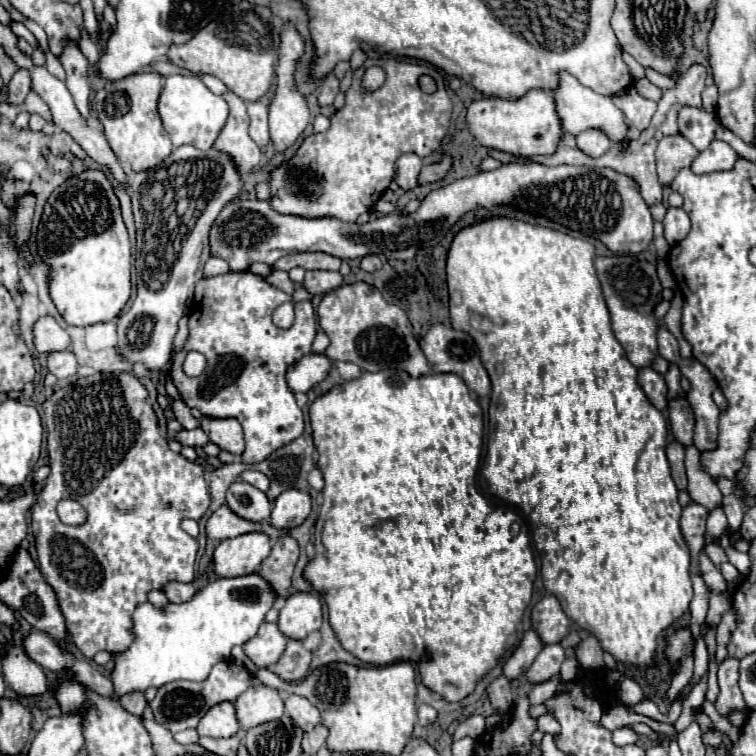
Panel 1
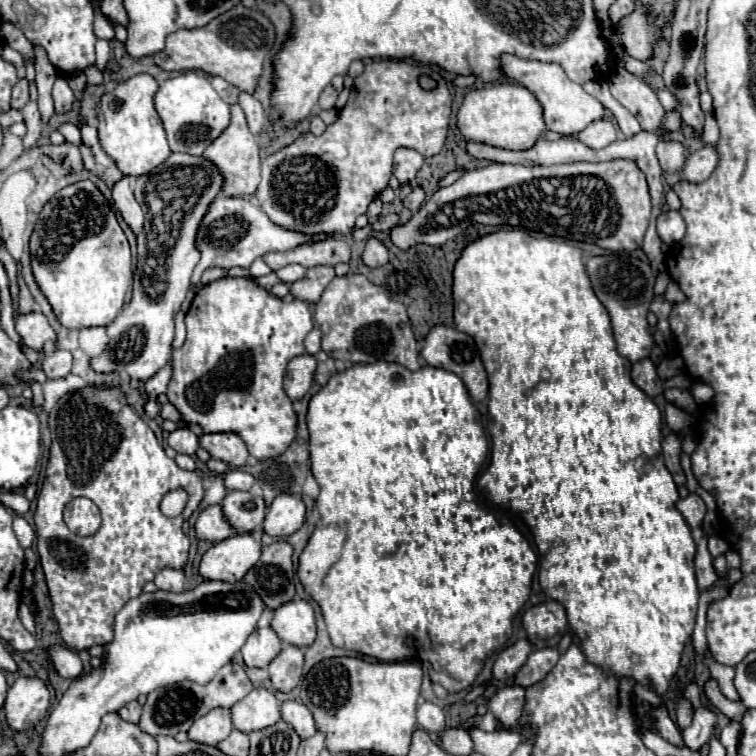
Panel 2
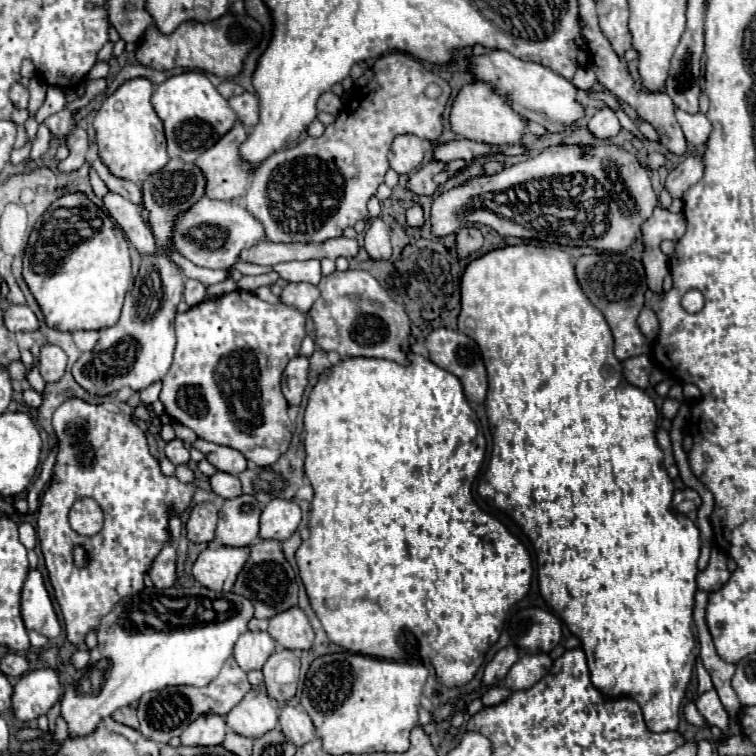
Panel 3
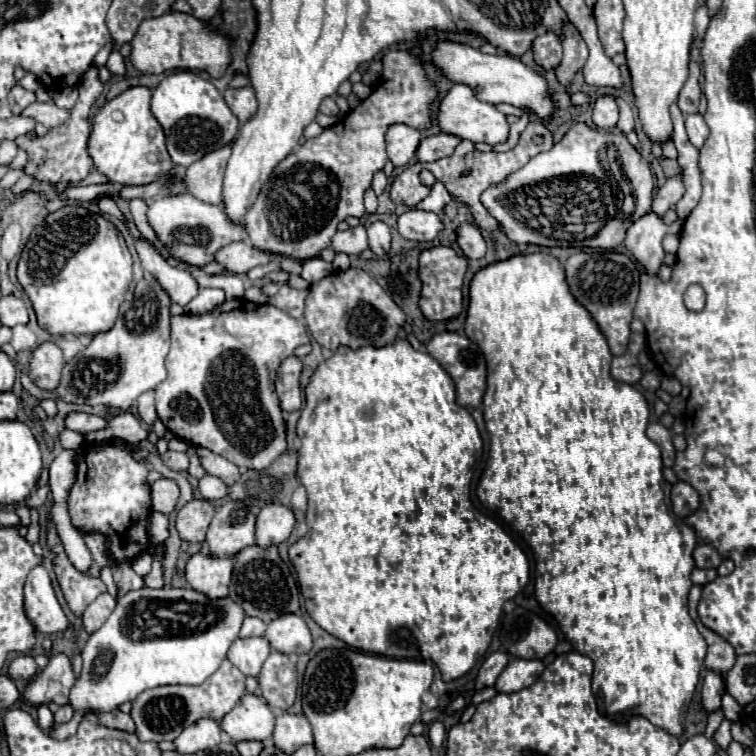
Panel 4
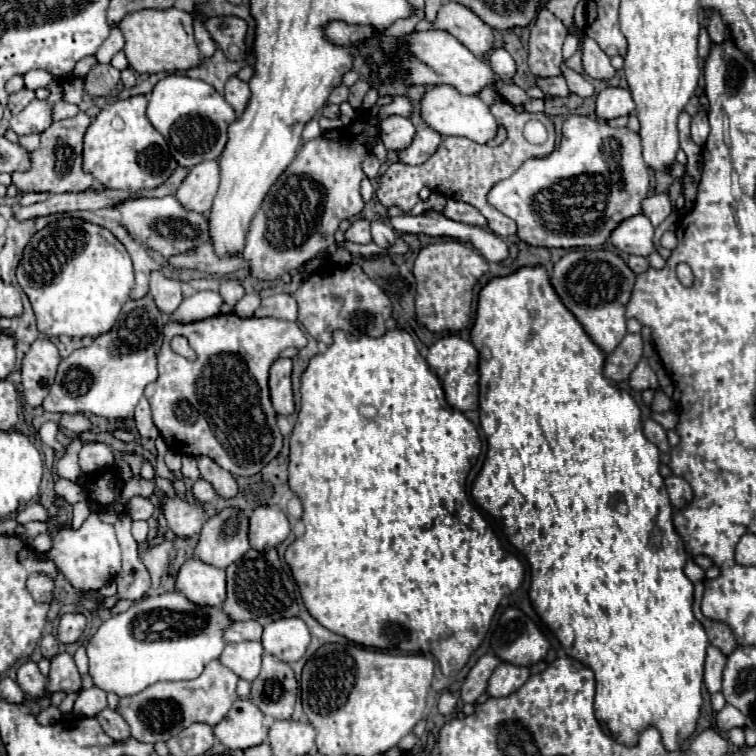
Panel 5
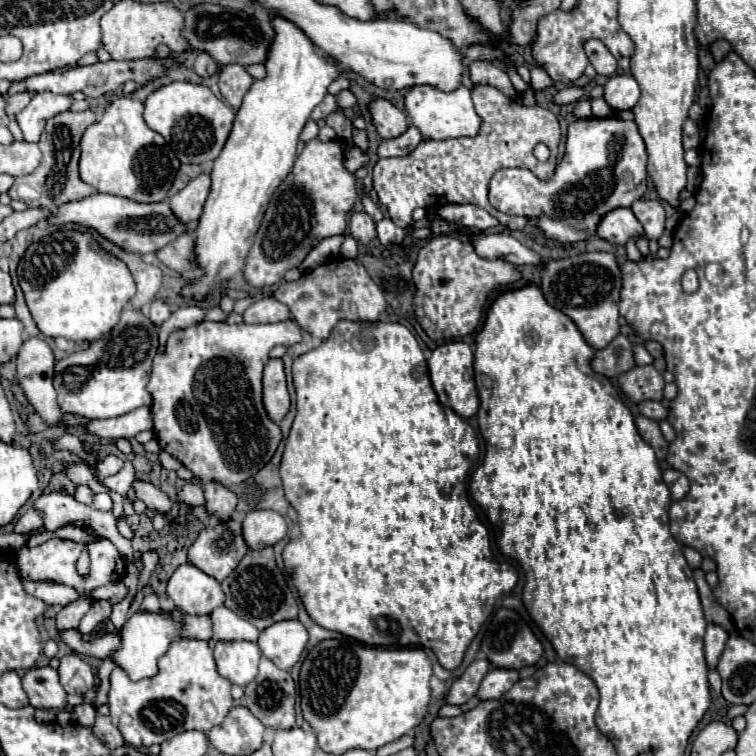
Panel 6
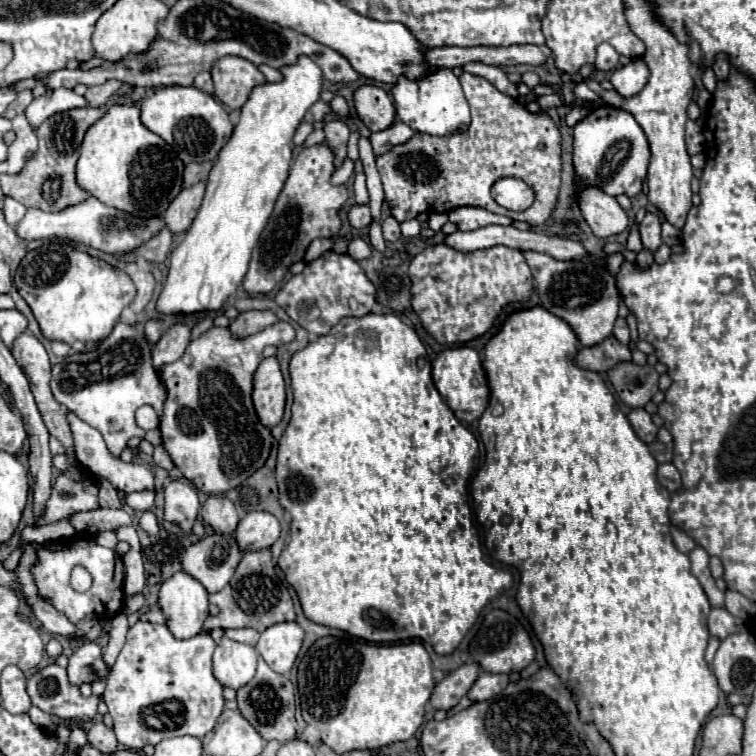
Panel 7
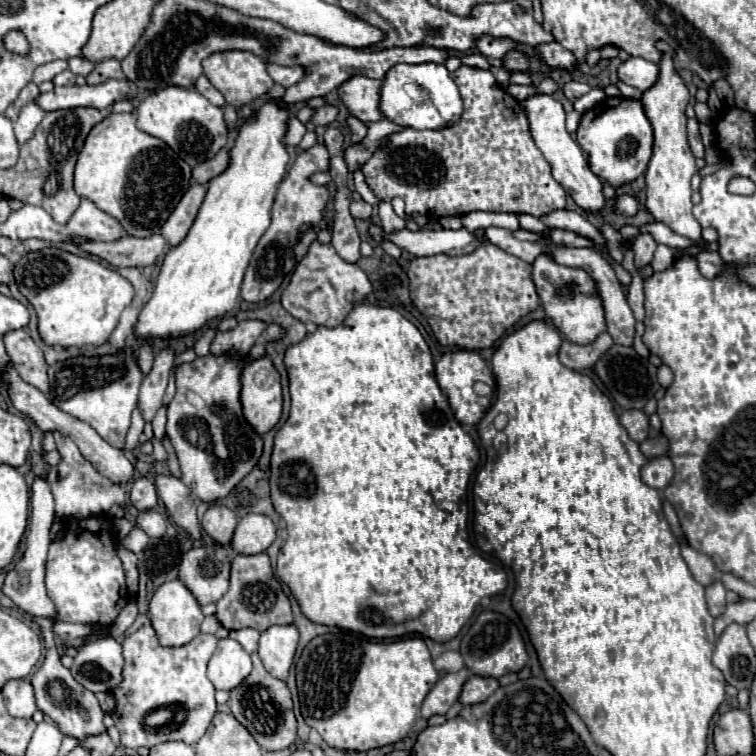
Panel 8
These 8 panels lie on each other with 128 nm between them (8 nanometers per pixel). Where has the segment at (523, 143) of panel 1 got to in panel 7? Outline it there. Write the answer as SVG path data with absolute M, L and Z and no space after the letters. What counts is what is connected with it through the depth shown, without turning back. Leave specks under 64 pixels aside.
M438 68L438 72L434 72L434 76L426 76L426 80L406 80L406 76L402 76L402 80L392 86L390 94L394 98L396 118L408 124L414 132L450 136L456 132L466 132L470 126L470 108L462 86L448 68Z

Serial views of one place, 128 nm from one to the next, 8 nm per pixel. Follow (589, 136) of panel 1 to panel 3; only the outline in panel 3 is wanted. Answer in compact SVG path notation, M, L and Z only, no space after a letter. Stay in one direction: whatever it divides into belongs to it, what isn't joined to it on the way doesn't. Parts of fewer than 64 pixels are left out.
M598 110L590 122L588 122L588 128L590 132L598 138L598 140L606 140L606 138L612 138L620 132L620 122L618 122L618 116L614 110Z

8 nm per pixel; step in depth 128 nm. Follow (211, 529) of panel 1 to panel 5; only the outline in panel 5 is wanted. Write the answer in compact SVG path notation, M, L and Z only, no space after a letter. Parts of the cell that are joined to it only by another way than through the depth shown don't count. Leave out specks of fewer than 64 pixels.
M164 496L160 502L162 514L168 520L170 530L180 536L180 538L190 538L200 534L202 530L202 522L204 522L204 510L196 504L188 504L186 500L178 500L178 498L168 498Z

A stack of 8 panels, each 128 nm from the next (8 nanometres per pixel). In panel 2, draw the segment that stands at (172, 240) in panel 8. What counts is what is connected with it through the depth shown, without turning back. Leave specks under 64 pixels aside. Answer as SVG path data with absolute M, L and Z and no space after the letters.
M238 104L232 106L232 122L230 126L206 148L202 154L210 160L218 172L222 172L222 194L226 196L252 196L260 184L260 150L254 134L248 130L246 116Z

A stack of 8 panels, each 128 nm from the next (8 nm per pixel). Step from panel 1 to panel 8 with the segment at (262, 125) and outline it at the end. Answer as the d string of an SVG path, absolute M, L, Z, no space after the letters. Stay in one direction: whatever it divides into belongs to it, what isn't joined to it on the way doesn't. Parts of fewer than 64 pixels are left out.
M246 50L214 52L202 60L202 68L206 78L212 82L212 86L218 88L224 94L226 102L236 108L250 104L254 98L266 94L274 86L274 80L266 72L266 60L262 60L262 56L256 56L254 52L246 52Z

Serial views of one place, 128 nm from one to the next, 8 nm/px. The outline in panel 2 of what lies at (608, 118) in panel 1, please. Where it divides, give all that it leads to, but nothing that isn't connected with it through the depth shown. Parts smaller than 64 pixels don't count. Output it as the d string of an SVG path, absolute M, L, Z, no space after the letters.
M506 54L500 56L500 70L504 74L504 80L522 84L530 92L534 92L536 100L542 104L542 118L546 120L548 130L554 130L562 136L576 136L592 120L604 118L604 106L594 96L584 92L580 84L574 84L558 64L542 64Z

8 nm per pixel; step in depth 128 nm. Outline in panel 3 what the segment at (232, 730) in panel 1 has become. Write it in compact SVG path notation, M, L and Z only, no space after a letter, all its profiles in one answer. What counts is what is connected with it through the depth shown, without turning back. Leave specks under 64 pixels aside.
M206 714L194 720L182 732L182 744L186 746L218 746L226 736L226 720L218 714Z

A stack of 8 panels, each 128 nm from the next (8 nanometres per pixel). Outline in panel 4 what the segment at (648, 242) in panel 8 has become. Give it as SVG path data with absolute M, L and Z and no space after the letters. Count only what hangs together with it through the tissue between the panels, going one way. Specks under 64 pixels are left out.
M672 176L666 180L666 184L658 190L654 202L652 202L652 212L658 214L660 218L668 212L670 206L674 206L684 194L684 182L682 176Z

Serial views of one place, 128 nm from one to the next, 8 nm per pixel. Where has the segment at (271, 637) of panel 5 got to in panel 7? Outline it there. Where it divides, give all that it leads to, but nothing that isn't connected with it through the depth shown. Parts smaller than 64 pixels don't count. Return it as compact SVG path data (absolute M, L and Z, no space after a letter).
M282 622L266 628L256 644L258 654L278 674L288 674L296 662L304 640L304 630L296 622Z

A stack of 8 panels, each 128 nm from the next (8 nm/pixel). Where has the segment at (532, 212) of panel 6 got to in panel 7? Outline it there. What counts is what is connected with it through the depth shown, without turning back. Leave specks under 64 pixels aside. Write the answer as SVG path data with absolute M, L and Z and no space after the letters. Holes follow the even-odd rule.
M600 104L574 126L572 160L576 176L588 178L590 184L600 186L610 196L626 194L632 198L642 190L650 162L650 148L644 130L630 112ZM500 178L492 186L494 200L508 210L526 210L534 202L534 190L518 178Z

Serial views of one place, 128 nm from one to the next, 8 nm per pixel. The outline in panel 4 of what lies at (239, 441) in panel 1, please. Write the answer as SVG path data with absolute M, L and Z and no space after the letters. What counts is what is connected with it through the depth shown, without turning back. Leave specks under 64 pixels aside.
M196 448L198 452L198 458L200 458L200 464L202 468L212 474L212 476L218 476L226 486L232 486L236 480L240 480L240 470L236 464L228 462L226 458L206 450L206 448Z

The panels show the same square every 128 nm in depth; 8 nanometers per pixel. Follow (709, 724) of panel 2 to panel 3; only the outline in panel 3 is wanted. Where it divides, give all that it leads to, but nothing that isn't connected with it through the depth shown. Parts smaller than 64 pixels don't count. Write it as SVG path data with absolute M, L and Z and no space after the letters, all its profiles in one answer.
M714 688L700 694L700 698L696 700L696 706L710 726L718 726L720 730L728 730L728 714L726 714Z

